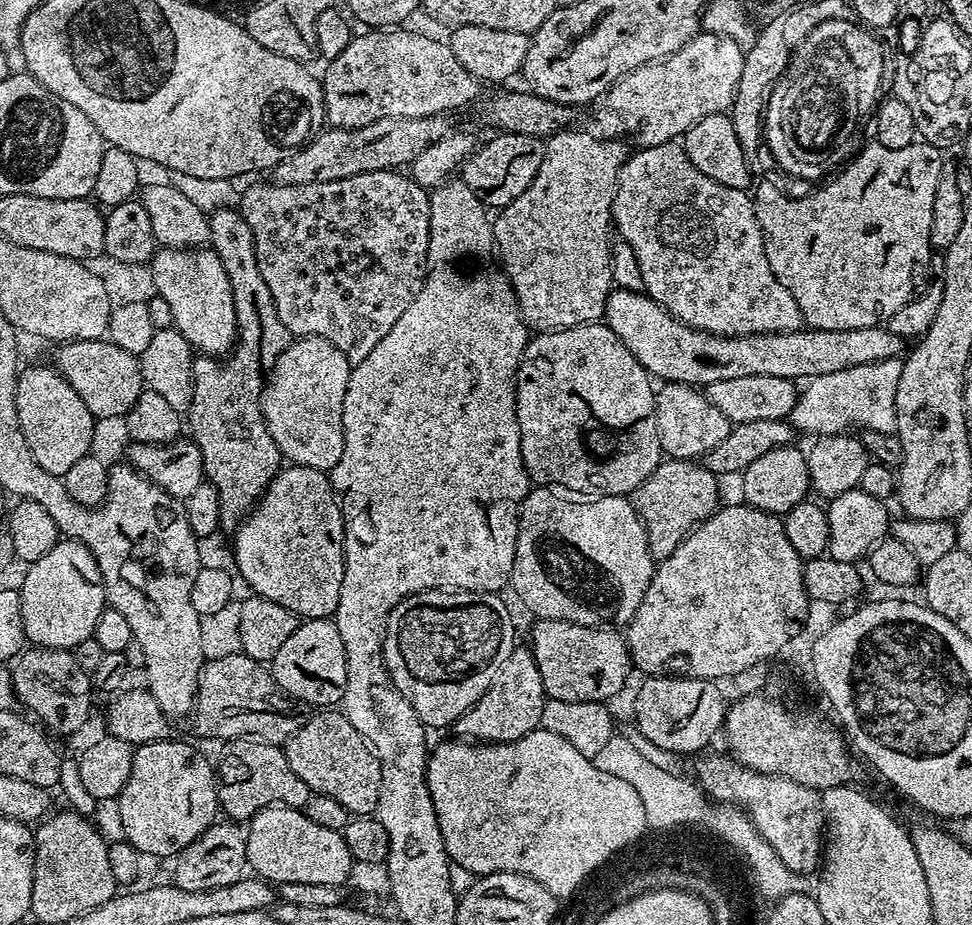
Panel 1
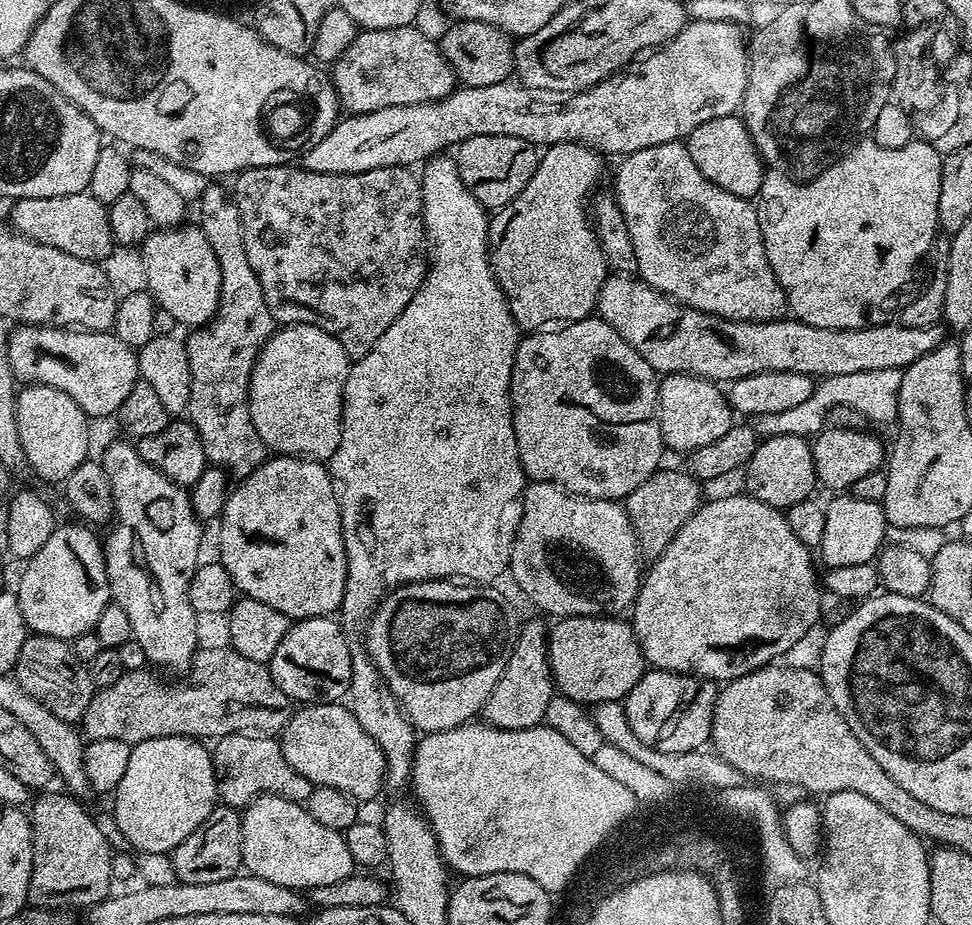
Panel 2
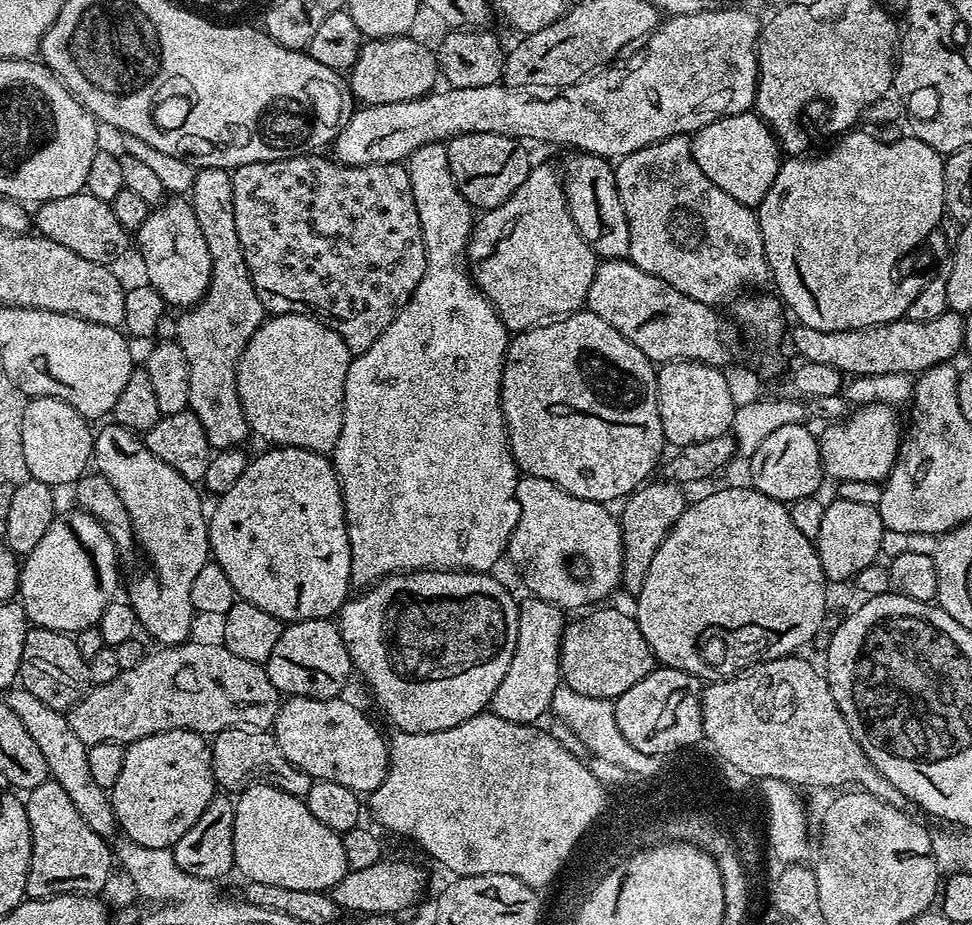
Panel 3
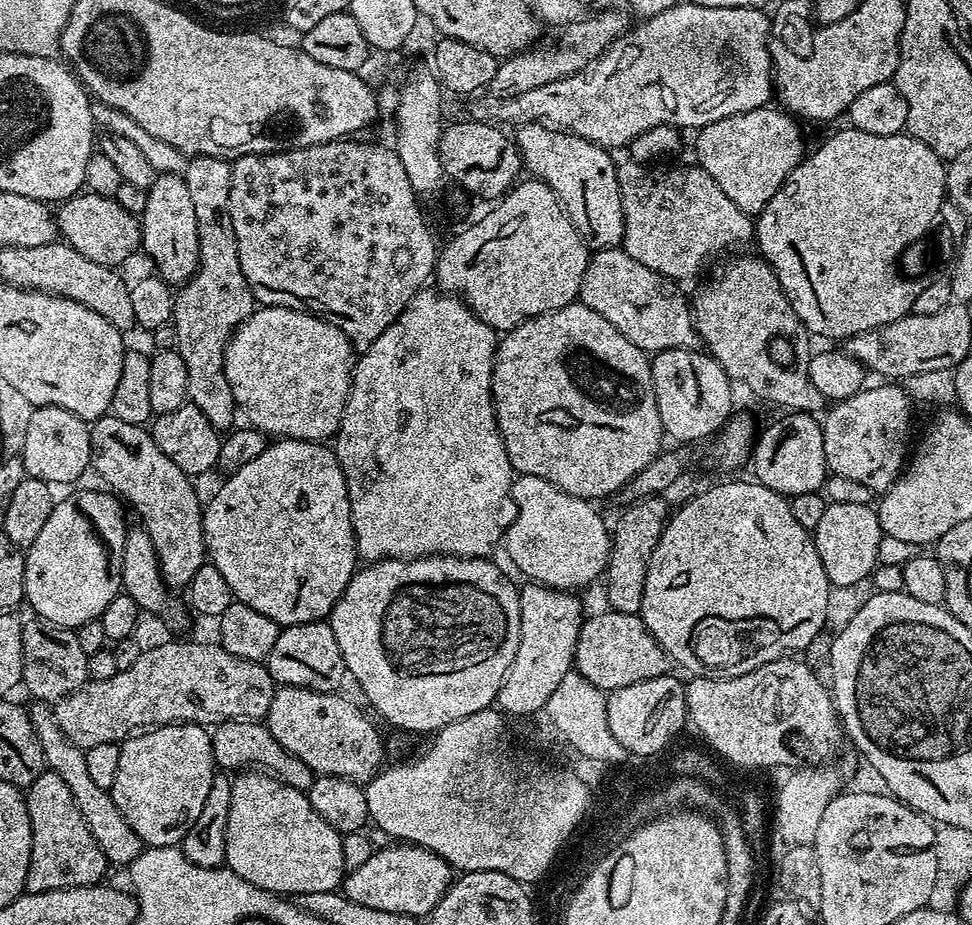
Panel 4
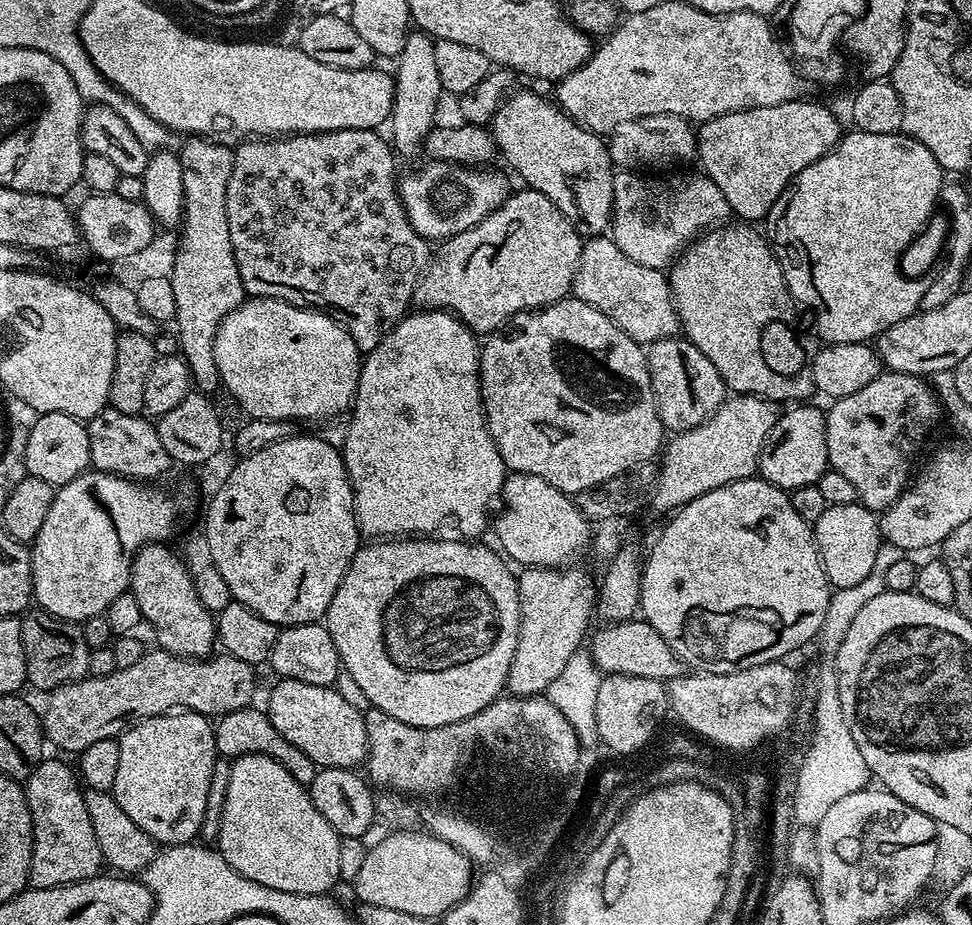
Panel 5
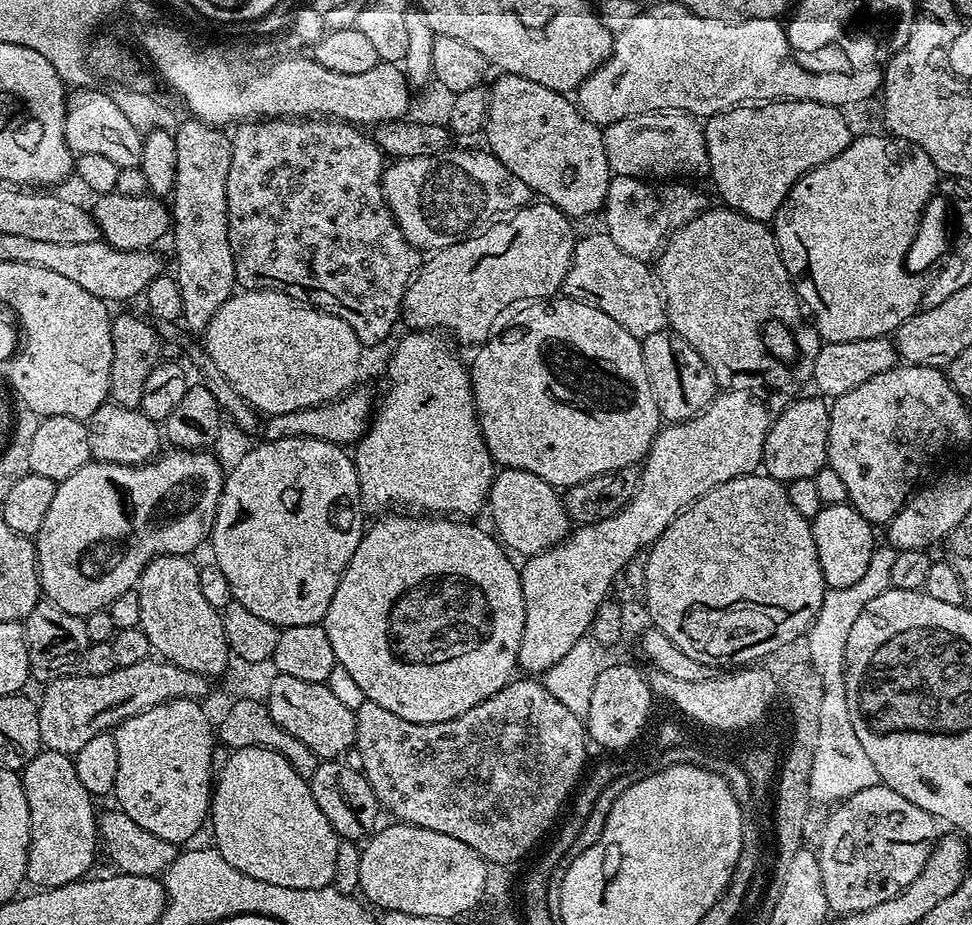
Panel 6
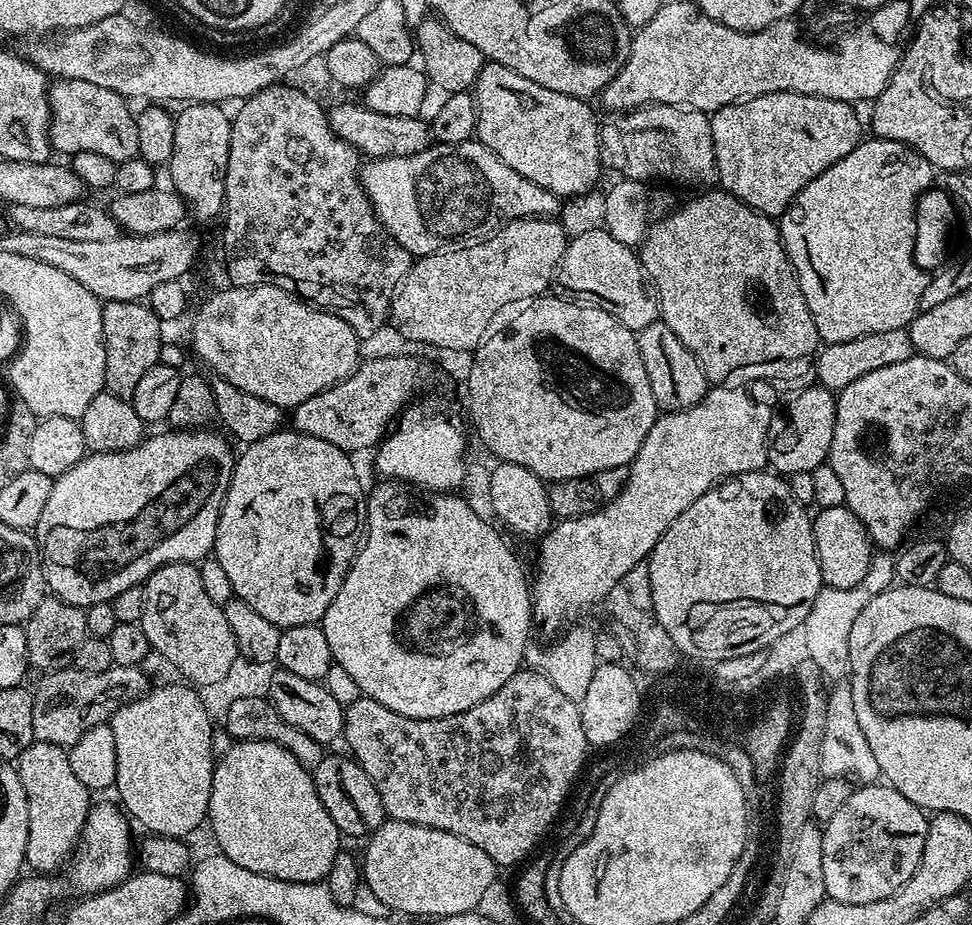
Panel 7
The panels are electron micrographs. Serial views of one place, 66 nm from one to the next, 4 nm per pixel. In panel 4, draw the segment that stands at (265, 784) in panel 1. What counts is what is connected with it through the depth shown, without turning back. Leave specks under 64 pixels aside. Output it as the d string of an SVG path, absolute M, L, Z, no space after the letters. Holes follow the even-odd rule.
M259 719L254 720L227 720L215 725L212 732L212 753L217 765L224 770L248 770L255 766L271 775L276 776L282 782L294 786L294 790L307 794L311 790L317 775L302 762L302 758L294 758L274 734L270 734L267 723Z

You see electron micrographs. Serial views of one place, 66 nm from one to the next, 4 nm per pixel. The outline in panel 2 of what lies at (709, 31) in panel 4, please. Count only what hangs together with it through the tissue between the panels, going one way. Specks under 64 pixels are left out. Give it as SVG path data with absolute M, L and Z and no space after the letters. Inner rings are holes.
M692 20L667 44L643 57L644 65L629 67L614 76L581 92L571 93L561 104L552 108L553 93L526 88L516 82L494 86L457 87L441 100L410 106L386 106L373 112L358 112L337 119L334 130L318 142L318 146L303 153L303 167L322 174L358 174L379 168L406 168L423 165L431 156L447 153L453 146L475 136L509 136L526 138L537 146L550 144L582 143L601 154L613 152L616 158L629 156L644 147L683 141L702 122L733 115L746 94L748 81L748 50L741 25L730 22Z

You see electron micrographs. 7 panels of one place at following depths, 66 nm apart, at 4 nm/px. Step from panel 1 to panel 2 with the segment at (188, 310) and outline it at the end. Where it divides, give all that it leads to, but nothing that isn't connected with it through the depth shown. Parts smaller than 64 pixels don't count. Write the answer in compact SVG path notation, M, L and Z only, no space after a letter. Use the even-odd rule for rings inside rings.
M177 226L171 230L153 230L148 233L138 251L146 268L147 291L151 293L157 308L172 315L177 325L188 324L189 329L208 323L216 315L216 303L220 301L222 270L218 270L218 258L206 242L206 234L198 226Z

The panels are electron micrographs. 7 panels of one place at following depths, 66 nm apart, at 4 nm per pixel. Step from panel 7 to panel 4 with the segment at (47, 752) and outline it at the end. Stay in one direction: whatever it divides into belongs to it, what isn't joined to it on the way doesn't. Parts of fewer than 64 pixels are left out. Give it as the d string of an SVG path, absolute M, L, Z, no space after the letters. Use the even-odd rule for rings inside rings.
M50 770L43 772L26 790L28 813L30 814L30 830L32 845L30 846L30 866L28 877L24 883L30 892L49 892L63 888L85 888L91 884L99 884L105 879L104 871L110 868L107 858L102 854L98 842L94 842L94 834L90 834L90 826L78 814L78 806L74 802L74 794L70 794L70 786Z

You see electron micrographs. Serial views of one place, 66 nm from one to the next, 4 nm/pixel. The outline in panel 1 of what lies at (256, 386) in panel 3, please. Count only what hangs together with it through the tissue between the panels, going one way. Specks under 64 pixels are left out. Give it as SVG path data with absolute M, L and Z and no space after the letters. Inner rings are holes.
M301 336L293 339L288 348L270 366L264 381L264 393L260 396L260 415L268 428L270 438L278 446L281 457L293 465L301 464L319 472L328 472L338 466L344 449L344 427L342 426L342 406L346 398L346 382L350 382L353 365L326 338Z

